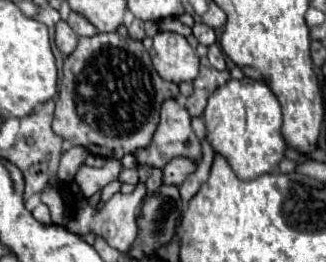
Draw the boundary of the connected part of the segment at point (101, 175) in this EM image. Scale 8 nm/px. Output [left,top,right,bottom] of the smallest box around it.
[74,159,120,199]

